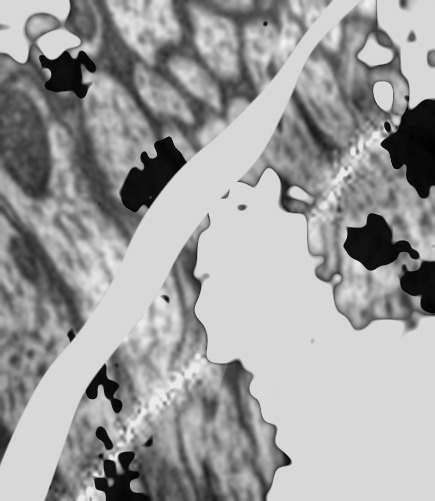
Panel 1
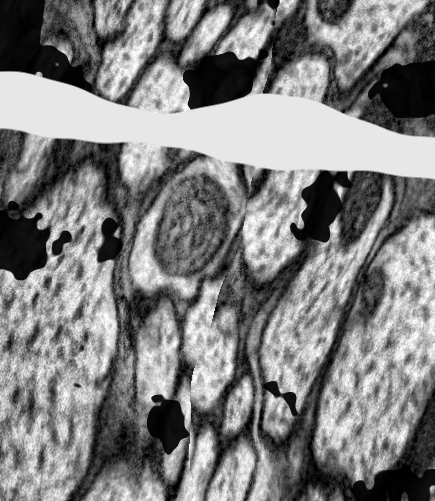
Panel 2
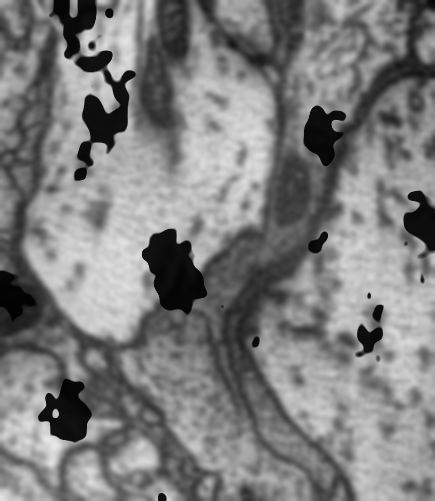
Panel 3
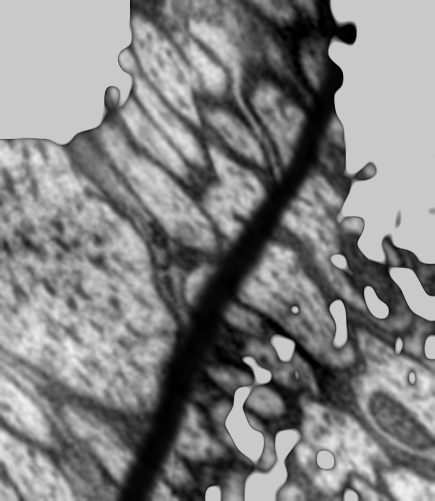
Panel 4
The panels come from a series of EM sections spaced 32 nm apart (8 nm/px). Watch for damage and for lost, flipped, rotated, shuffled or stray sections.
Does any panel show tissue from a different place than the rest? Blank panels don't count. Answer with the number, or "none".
3

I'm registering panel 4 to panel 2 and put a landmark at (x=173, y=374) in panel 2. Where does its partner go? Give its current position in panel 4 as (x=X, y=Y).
(x=181, y=192)

